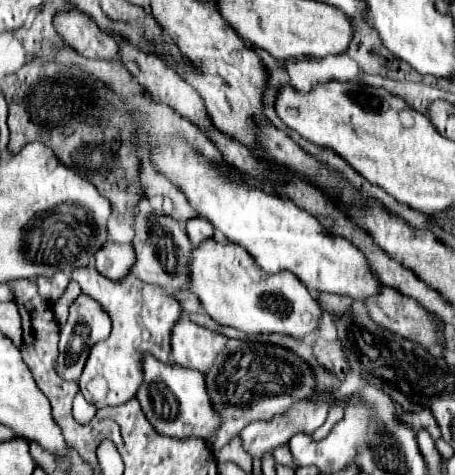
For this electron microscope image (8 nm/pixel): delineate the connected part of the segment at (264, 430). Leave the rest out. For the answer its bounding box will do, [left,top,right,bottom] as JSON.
[240,389,344,457]

